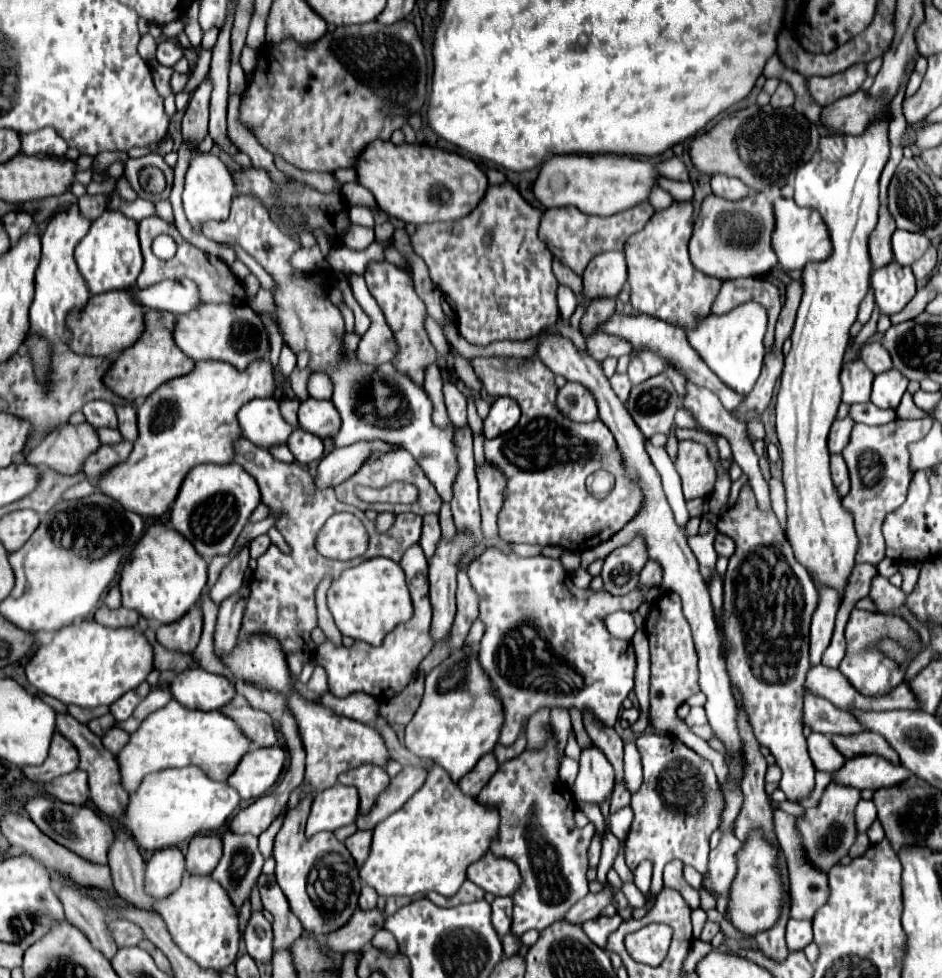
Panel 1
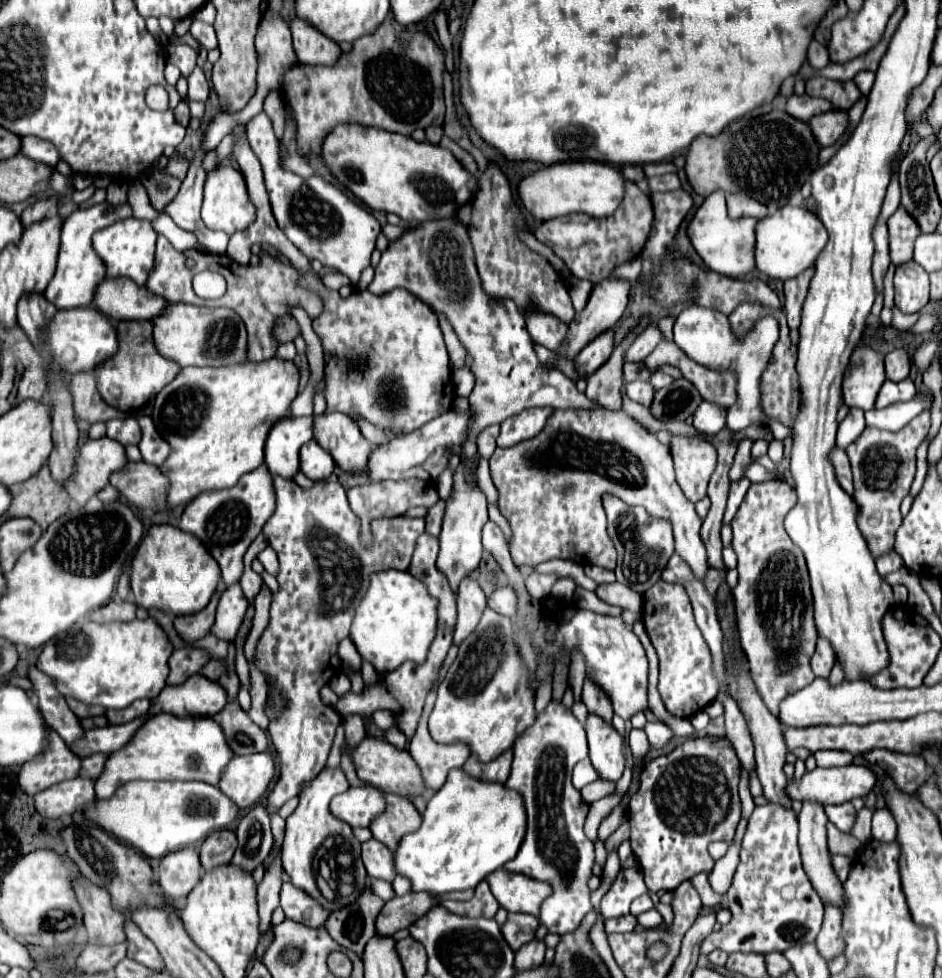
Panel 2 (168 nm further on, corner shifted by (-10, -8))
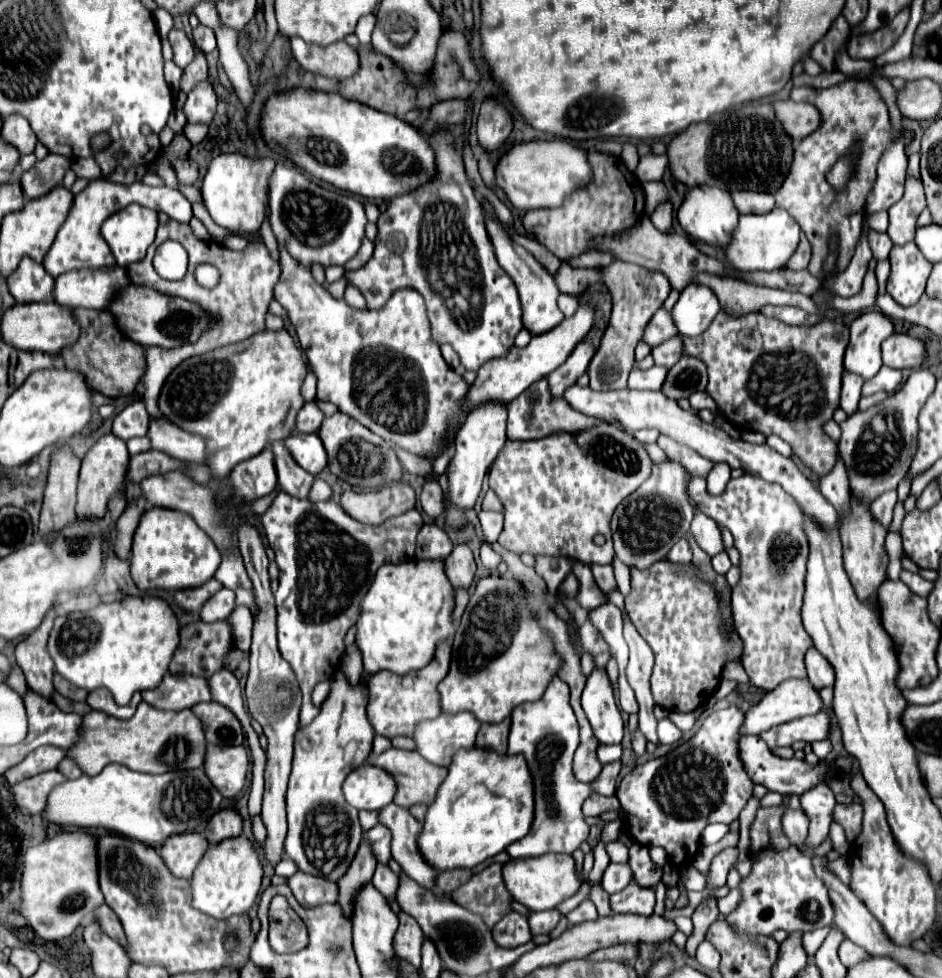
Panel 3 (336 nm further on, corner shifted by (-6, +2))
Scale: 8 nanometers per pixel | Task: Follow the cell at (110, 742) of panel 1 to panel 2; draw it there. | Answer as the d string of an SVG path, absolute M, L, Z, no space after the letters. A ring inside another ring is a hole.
M91 754L91 756L83 758L79 776L81 776L81 778L91 778L91 780L95 780L95 778L103 772L103 766L105 766L107 758L109 758L109 754Z

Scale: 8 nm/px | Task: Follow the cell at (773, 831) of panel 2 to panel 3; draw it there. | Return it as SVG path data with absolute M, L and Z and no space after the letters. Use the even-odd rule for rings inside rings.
M785 806L759 808L755 822L751 824L751 858L755 860L751 876L743 878L743 900L735 912L727 916L727 922L741 934L773 934L777 928L787 932L809 932L833 922L833 904L829 892L817 876L813 876L813 864L799 848L789 844L781 828L781 816Z

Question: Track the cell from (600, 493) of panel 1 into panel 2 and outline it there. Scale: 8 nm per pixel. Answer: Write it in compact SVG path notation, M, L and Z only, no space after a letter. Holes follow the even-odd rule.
M613 494L603 496L603 508L609 518L609 534L619 554L617 568L615 568L617 582L643 594L661 578L661 572L673 554L671 524L665 520L649 518L643 506L627 506L625 502L621 502L621 498Z

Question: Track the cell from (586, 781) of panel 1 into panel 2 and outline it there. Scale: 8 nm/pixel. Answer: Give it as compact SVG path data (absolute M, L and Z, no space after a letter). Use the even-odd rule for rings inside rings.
M589 716L585 730L589 740L589 758L599 778L617 782L623 776L623 768L625 768L625 760L621 754L623 748L621 736L611 724L605 724L597 716Z

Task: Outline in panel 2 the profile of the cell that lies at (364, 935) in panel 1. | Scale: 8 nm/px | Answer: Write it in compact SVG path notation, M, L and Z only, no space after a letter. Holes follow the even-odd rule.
M405 894L401 898L393 898L385 902L381 908L377 922L375 922L375 932L377 936L393 936L395 932L409 928L417 918L421 918L431 906L435 906L435 900L431 894Z

